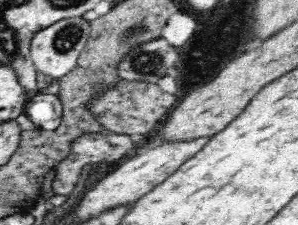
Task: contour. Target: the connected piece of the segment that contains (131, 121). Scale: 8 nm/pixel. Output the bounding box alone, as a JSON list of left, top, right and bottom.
[90,78,176,134]

